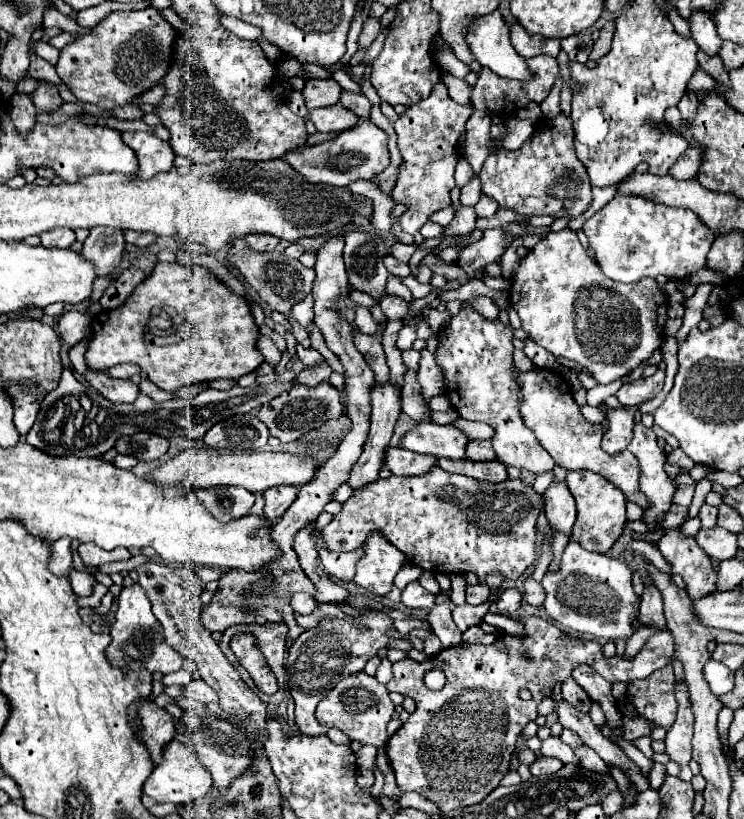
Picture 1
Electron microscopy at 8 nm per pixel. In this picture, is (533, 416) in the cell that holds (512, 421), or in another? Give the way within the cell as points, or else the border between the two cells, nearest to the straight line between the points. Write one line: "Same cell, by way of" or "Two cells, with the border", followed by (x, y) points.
Two cells, with the border (520, 391), (523, 398), (522, 405), (519, 405), (520, 414), (524, 419), (524, 424), (534, 432), (540, 443)

